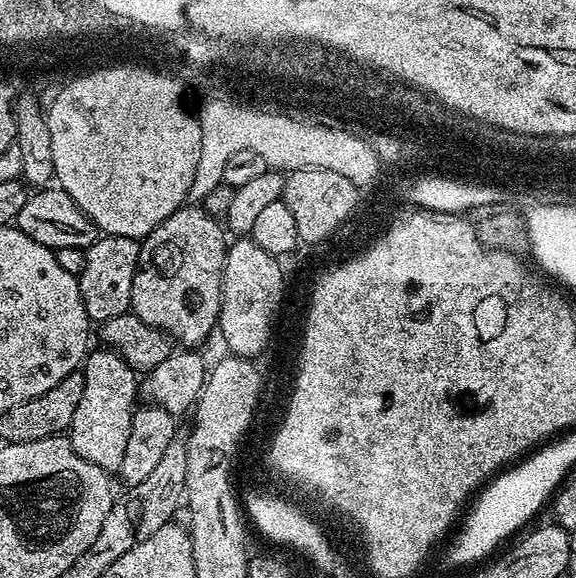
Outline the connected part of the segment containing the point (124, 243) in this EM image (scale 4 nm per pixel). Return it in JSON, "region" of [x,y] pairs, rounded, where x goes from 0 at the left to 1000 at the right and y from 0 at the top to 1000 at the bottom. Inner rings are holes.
{"region":[[[188,405],[170,410],[158,426],[148,427],[146,464],[132,479],[158,559],[181,559],[226,536],[229,484],[240,469],[241,424],[238,412]]]}

